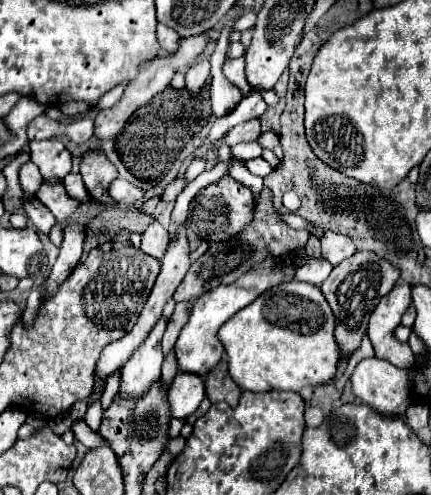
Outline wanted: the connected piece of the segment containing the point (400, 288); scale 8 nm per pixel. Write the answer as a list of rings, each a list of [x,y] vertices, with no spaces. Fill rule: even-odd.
[[[407,283],[395,285],[395,289],[379,301],[369,319],[367,335],[375,347],[375,357],[393,363],[395,367],[413,369],[415,357],[407,343],[397,341],[395,329],[401,325],[401,317],[411,305],[411,287]]]

